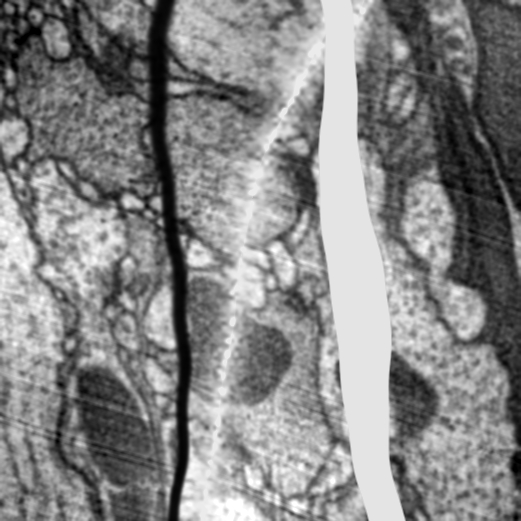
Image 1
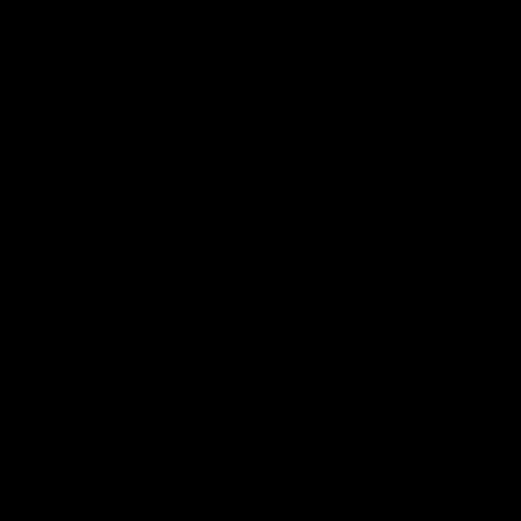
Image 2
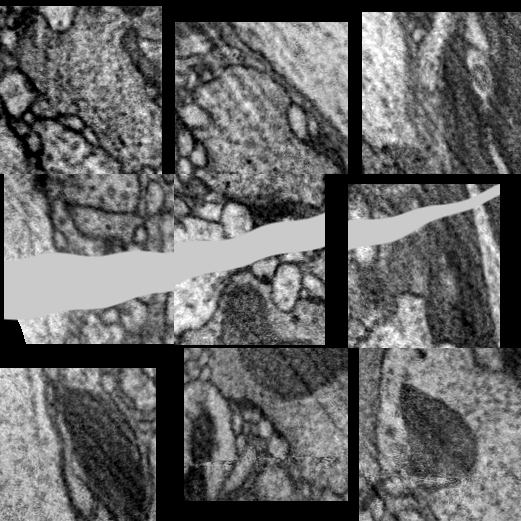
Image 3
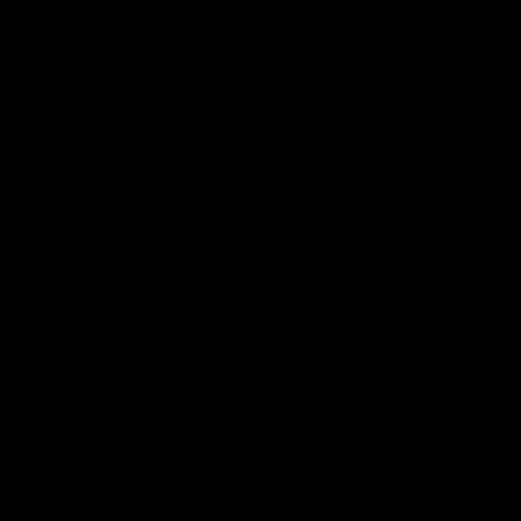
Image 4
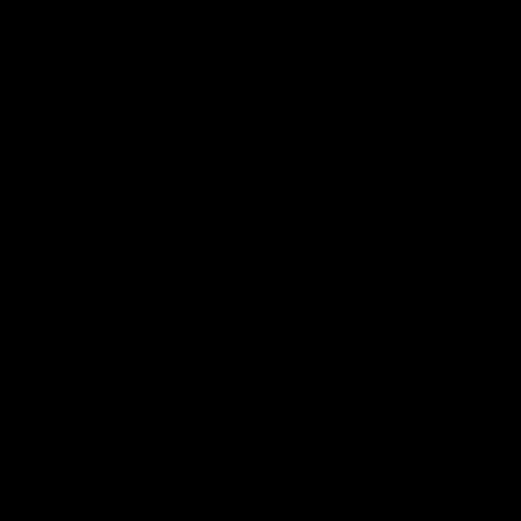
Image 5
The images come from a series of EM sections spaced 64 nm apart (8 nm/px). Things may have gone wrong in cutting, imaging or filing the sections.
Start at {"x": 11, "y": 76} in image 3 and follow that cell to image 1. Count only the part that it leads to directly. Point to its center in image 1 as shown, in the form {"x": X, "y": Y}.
{"x": 15, "y": 136}

